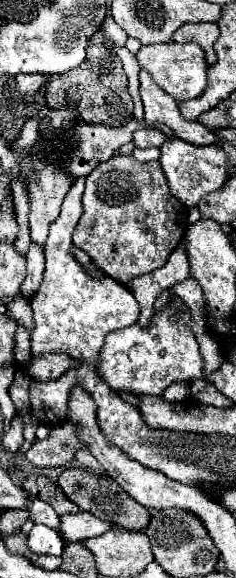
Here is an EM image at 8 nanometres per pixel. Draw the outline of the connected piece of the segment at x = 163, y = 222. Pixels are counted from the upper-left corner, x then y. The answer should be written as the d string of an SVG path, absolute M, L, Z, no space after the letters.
M116 154L86 178L82 202L84 214L72 242L120 284L160 268L186 232L186 208L170 194L158 162L138 162L132 156Z

